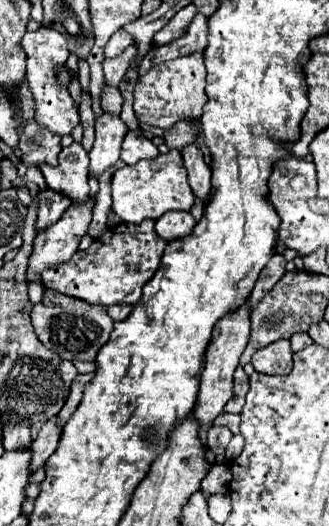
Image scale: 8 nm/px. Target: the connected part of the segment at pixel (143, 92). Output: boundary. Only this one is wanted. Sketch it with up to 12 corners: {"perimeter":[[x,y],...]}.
{"perimeter":[[203,53],[151,67],[135,87],[141,123],[201,117]]}

